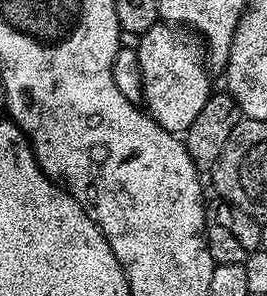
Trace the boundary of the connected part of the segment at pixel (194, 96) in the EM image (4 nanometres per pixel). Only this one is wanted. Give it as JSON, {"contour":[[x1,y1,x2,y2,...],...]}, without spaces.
{"contour":[[160,23,142,33,137,42,141,59,143,105,160,127,176,135,186,134,193,119,197,119,201,107,205,107,213,92,212,74,209,72,204,50,194,36,191,38,186,35,191,36,182,28,170,23]]}

